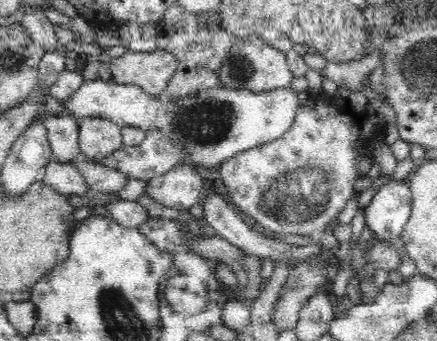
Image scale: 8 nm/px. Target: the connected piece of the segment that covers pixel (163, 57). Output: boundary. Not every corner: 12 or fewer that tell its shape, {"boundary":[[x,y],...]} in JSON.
{"boundary":[[168,51],[125,52],[109,61],[113,81],[149,95],[168,88],[178,66]]}

